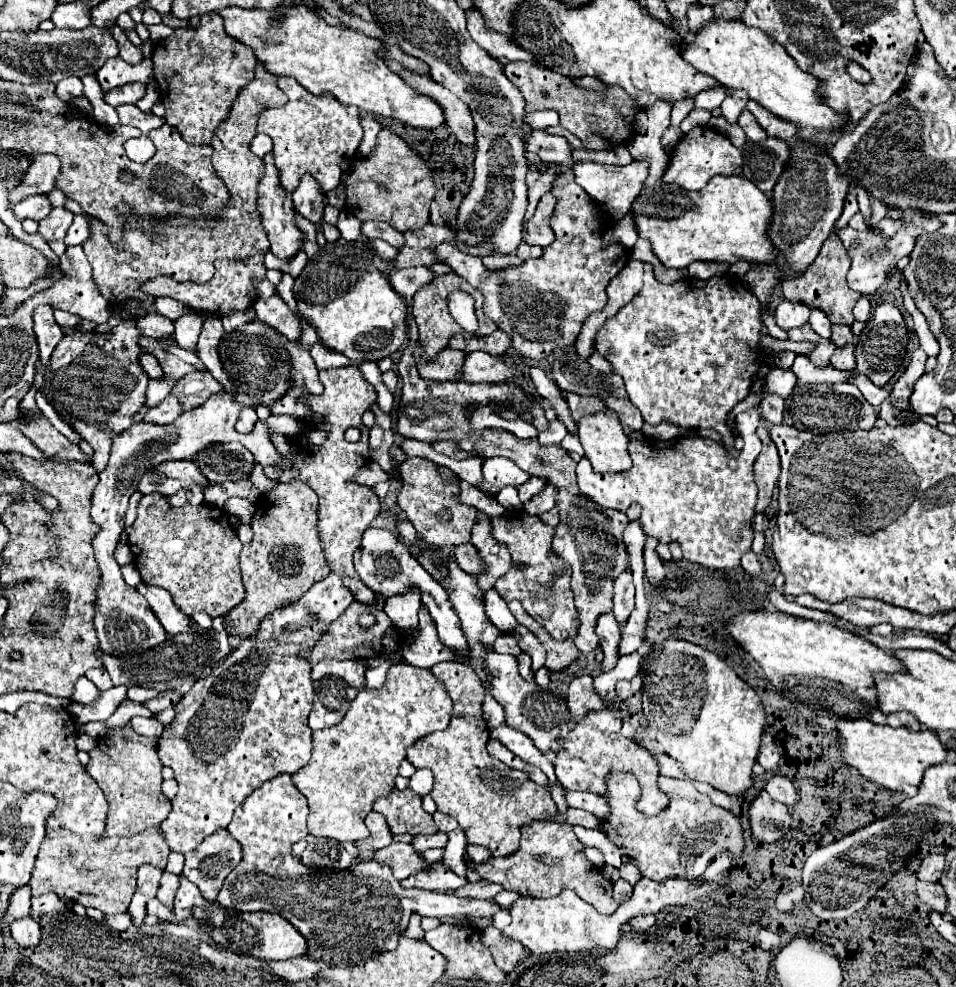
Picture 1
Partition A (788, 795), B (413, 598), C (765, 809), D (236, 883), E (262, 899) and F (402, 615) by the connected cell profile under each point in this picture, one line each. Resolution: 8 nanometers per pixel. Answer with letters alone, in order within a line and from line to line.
A
B F
C
D E

